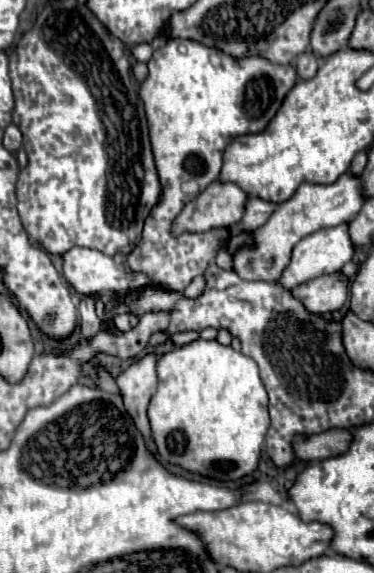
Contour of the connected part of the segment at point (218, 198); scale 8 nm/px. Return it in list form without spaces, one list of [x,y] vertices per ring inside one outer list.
[[[214,181],[196,199],[186,203],[172,223],[172,235],[232,227],[242,217],[246,199],[248,195],[238,185]]]

